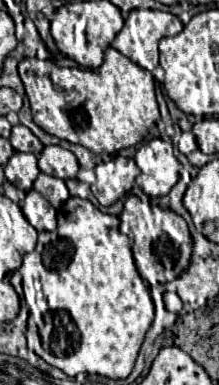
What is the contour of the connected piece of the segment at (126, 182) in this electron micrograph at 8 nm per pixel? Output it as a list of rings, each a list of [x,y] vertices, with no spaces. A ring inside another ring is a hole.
[[[112,155],[108,161],[102,161],[94,167],[96,183],[92,185],[92,193],[100,201],[100,205],[108,207],[122,199],[134,185],[134,179],[140,175],[134,159]]]

